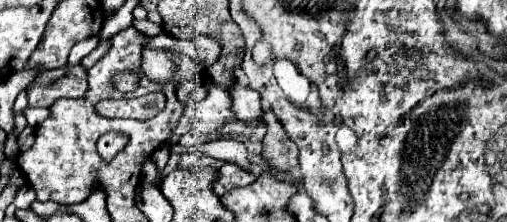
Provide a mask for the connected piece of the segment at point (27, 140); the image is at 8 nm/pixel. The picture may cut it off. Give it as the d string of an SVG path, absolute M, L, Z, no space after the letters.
M26 127L20 137L18 137L18 145L20 145L20 151L28 151L32 145L34 145L34 127Z

